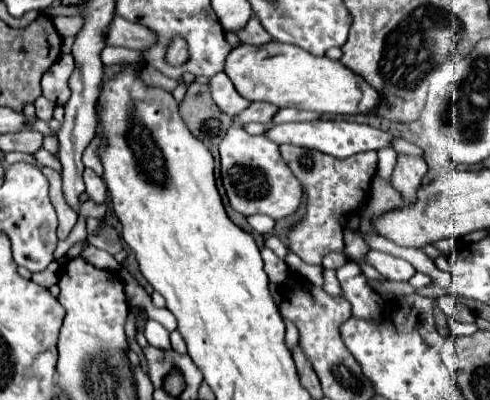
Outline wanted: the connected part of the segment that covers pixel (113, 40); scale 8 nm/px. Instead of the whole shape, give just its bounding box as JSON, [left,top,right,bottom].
[106,17,156,51]

